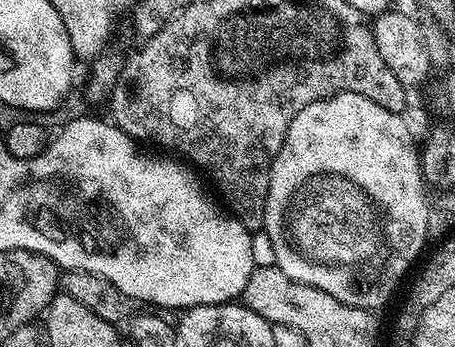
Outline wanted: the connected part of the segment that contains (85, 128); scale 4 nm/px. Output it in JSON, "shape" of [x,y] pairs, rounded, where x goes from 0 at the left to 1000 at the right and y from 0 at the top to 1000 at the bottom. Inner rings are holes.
{"shape":[[[171,337],[149,352],[136,386],[103,415],[101,432],[110,441],[171,441],[171,452],[198,452],[196,565],[215,579],[224,614],[215,614],[215,637],[207,637],[207,614],[198,614],[193,689],[169,732],[169,772],[237,804],[264,836],[270,859],[332,867],[365,890],[407,896],[429,879],[486,879],[530,859],[563,772],[554,741],[552,663],[538,660],[521,625],[444,548],[437,501],[415,473],[374,447],[336,452],[303,429],[310,429],[305,409],[270,372],[215,337]]]}

